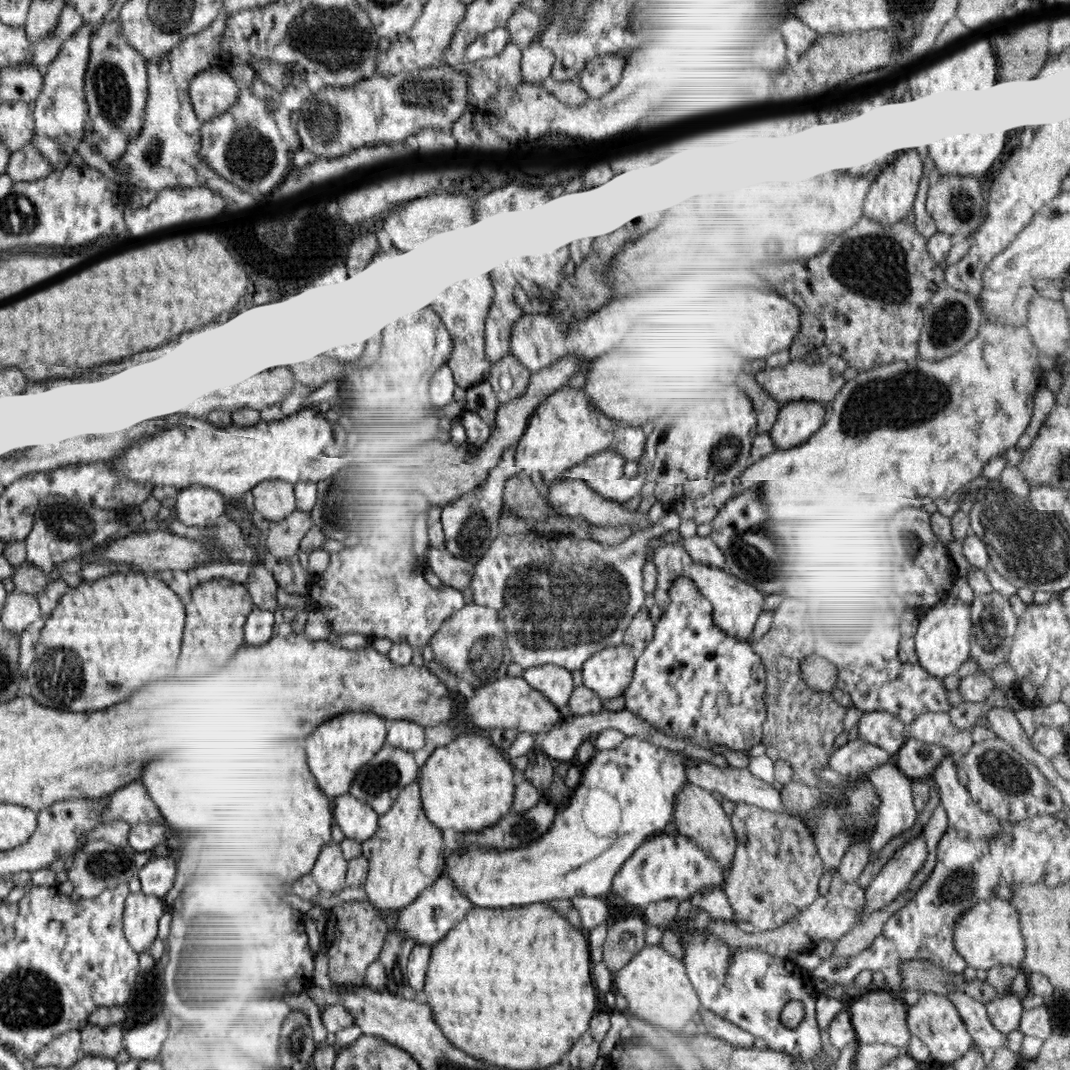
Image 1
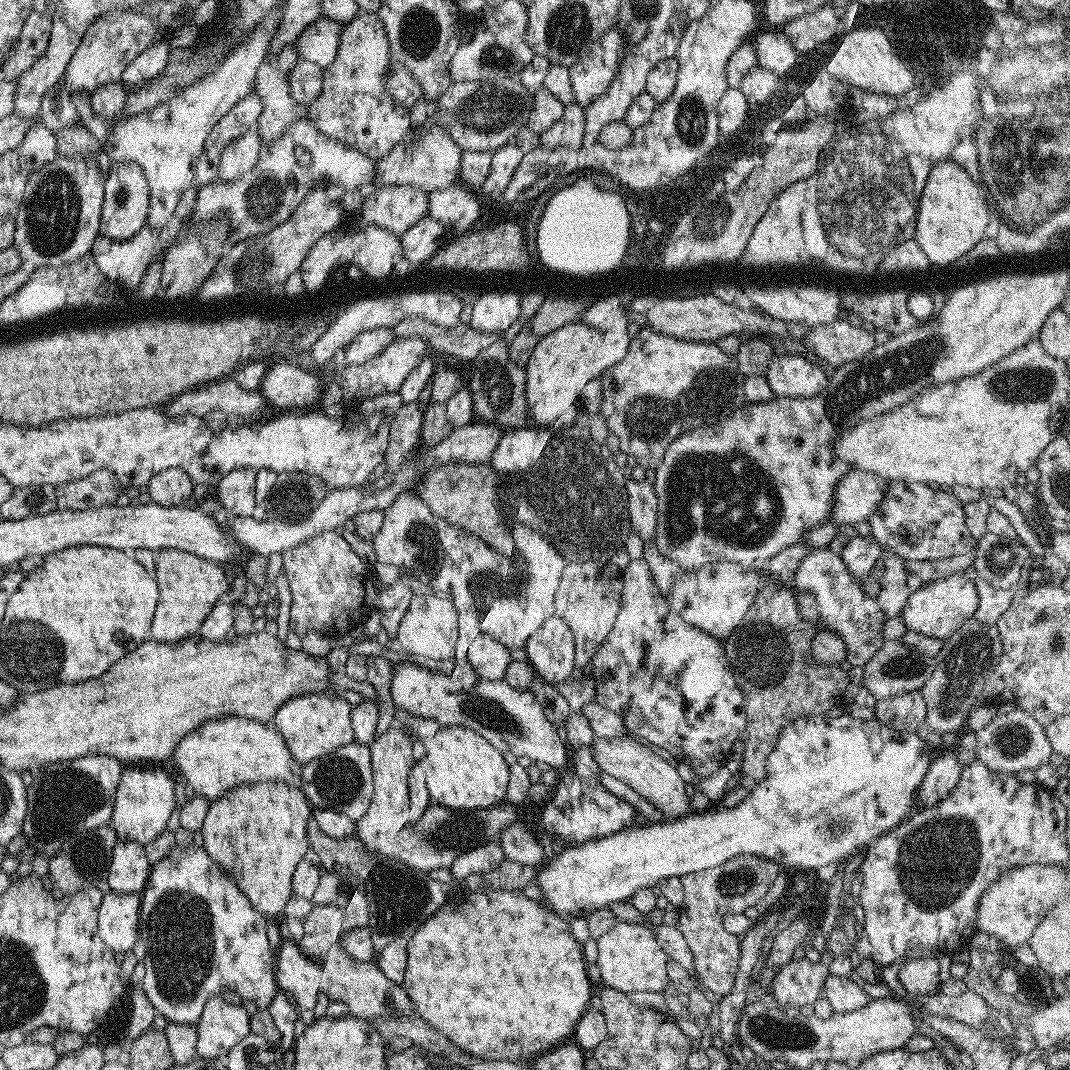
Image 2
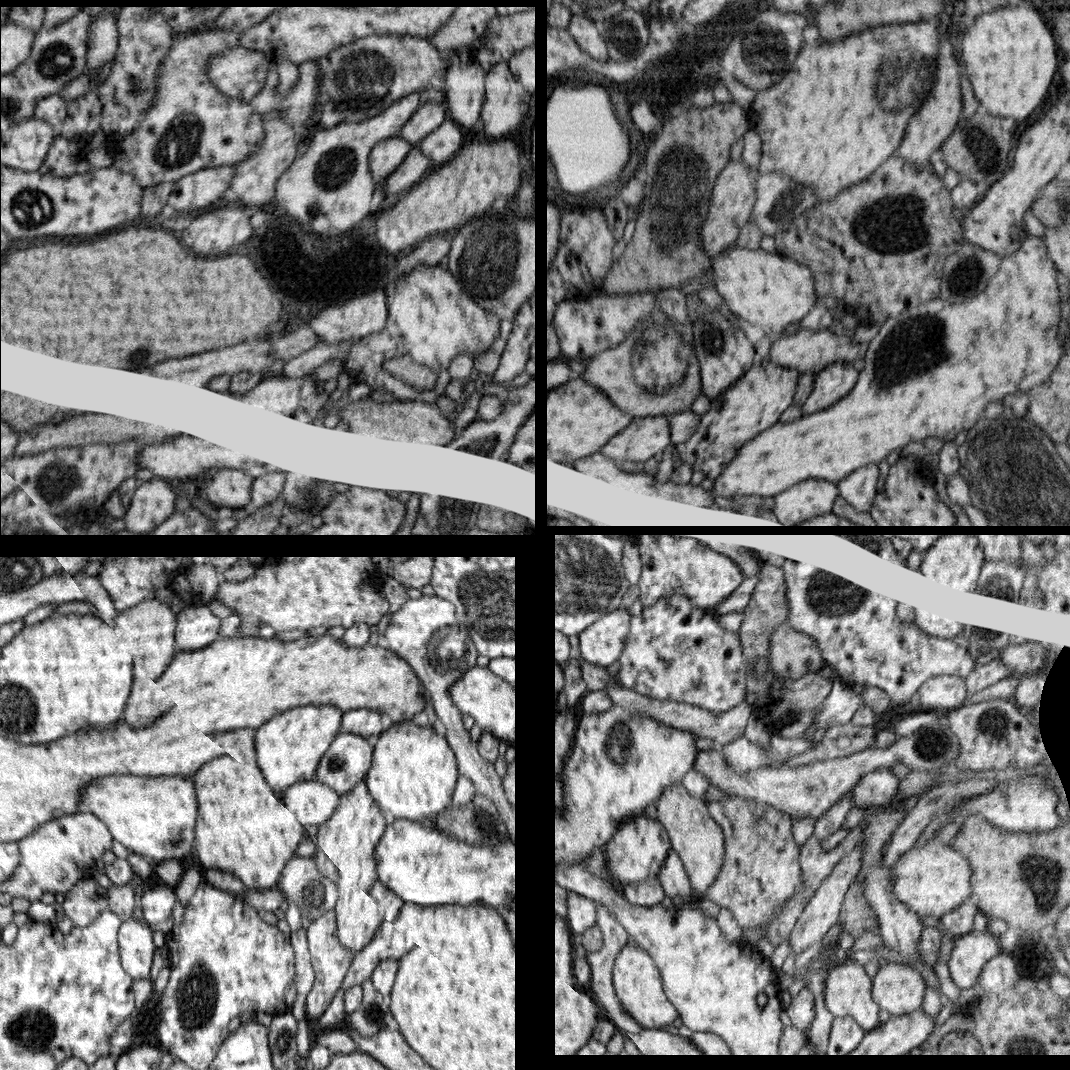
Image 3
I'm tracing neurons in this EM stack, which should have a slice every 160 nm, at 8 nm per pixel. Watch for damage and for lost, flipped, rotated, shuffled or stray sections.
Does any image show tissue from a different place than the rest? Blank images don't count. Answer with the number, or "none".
none

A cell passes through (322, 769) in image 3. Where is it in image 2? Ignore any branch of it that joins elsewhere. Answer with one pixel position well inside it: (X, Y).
(345, 781)

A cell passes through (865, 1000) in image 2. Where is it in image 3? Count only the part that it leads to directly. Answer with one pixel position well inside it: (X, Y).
(847, 991)

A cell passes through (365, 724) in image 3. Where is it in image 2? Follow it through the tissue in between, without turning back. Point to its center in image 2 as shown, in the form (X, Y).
(365, 720)

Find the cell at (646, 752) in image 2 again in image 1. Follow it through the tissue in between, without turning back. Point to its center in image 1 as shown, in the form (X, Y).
(698, 815)

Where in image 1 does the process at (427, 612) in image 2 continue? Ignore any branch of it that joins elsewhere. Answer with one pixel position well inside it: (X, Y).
(471, 643)

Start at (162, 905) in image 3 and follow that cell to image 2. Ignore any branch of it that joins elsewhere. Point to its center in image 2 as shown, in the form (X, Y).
(129, 871)

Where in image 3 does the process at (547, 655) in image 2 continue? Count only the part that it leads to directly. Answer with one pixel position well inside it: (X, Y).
(601, 643)

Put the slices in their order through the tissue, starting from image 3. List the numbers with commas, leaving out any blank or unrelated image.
3, 1, 2

